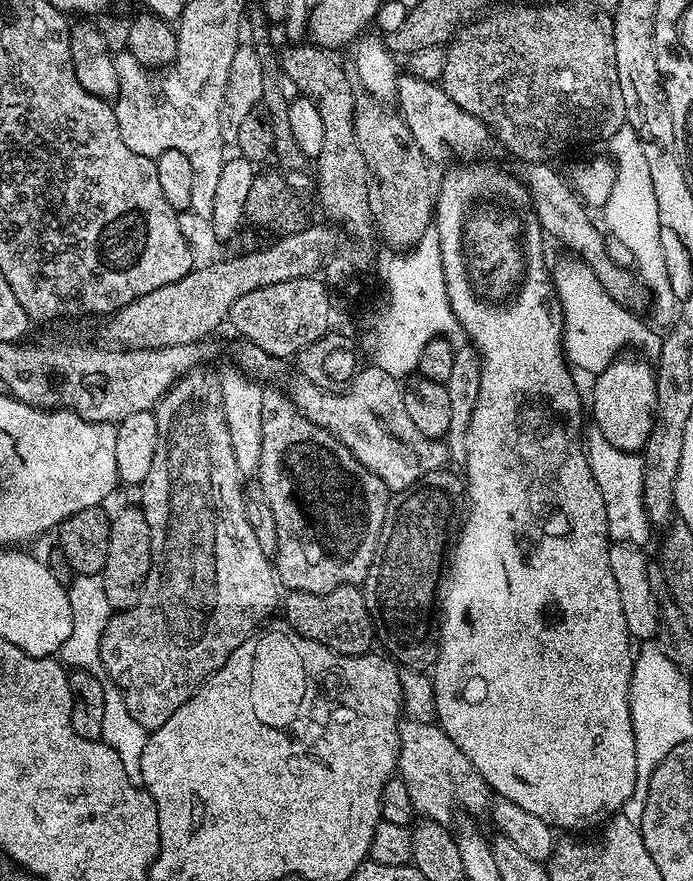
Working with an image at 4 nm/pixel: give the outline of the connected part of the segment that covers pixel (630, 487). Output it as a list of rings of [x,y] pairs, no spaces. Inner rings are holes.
[[[595,430],[586,436],[588,465],[594,474],[594,482],[602,490],[602,502],[606,502],[606,522],[608,535],[617,544],[644,546],[648,534],[653,531],[643,504],[643,478],[638,474],[638,456],[634,452],[618,450]]]

